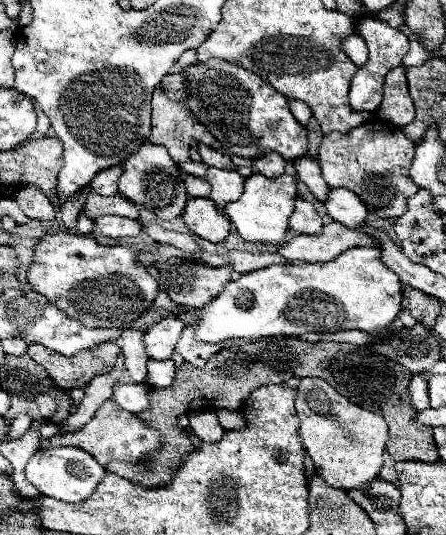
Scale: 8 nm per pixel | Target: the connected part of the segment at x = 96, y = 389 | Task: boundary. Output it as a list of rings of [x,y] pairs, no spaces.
[[[118,358],[118,362],[116,362],[116,366],[114,366],[112,372],[102,374],[102,376],[96,376],[96,378],[84,388],[86,396],[84,396],[84,400],[80,402],[78,410],[76,410],[74,414],[70,414],[64,424],[60,424],[58,434],[70,434],[70,432],[80,430],[80,428],[94,416],[94,412],[112,396],[112,388],[118,384],[122,370],[124,370],[124,364],[122,364],[122,358]]]

